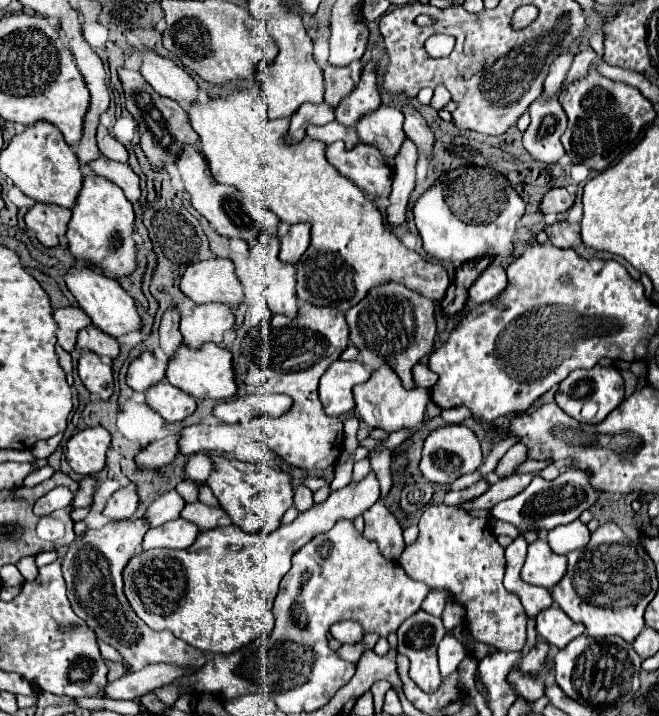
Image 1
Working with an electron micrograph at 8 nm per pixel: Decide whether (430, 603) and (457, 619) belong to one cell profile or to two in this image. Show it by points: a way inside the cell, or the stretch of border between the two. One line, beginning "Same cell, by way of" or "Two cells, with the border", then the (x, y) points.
Two cells, with the border (441, 618), (448, 596)

